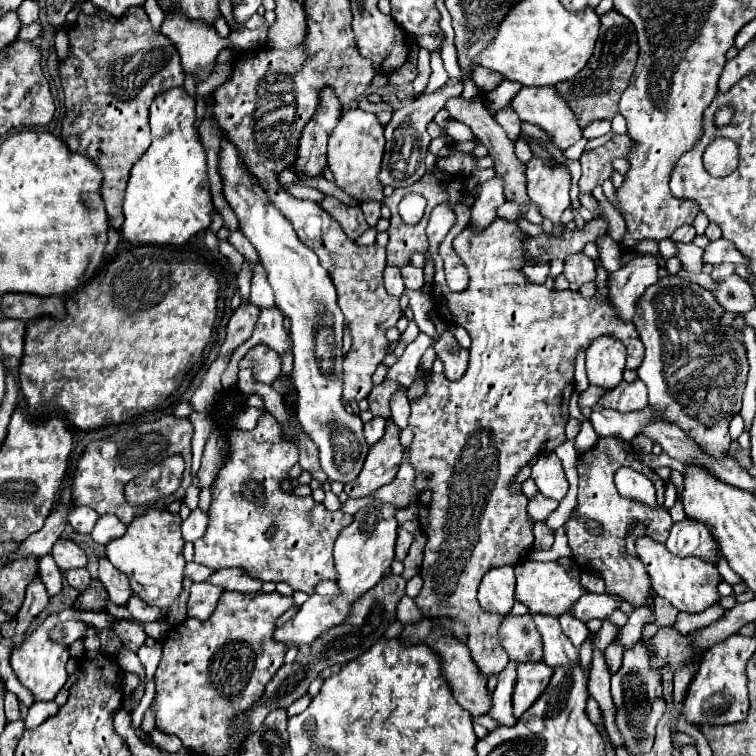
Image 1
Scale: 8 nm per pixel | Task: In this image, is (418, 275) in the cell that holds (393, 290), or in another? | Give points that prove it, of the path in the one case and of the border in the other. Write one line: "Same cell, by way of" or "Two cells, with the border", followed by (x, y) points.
Two cells, with the border (399, 269), (399, 273), (402, 277), (402, 280), (404, 281), (405, 289)

